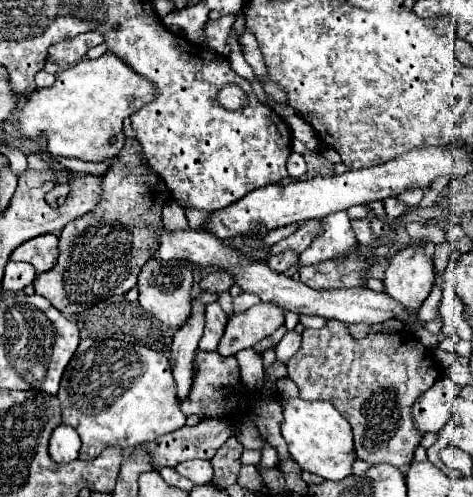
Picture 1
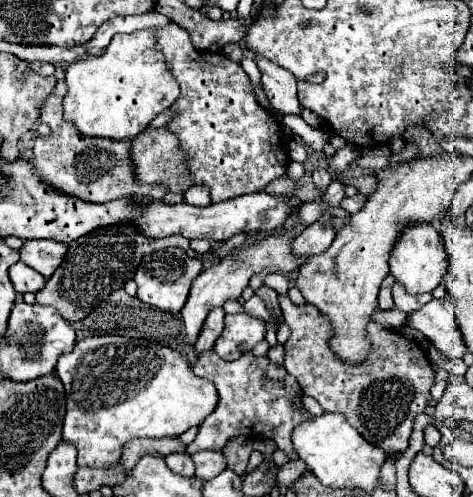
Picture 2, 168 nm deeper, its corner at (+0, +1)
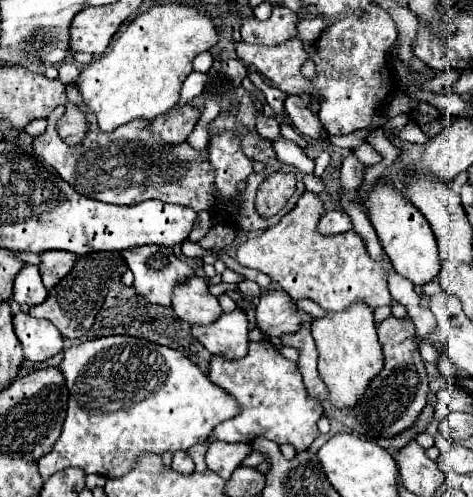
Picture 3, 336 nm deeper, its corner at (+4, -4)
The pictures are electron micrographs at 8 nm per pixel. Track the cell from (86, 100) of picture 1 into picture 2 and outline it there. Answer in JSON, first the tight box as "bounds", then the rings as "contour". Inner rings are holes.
{"bounds":[64,29,180,139],"contour":[[[154,29],[114,35],[100,57],[90,55],[68,65],[66,83],[68,95],[64,99],[64,119],[74,123],[86,137],[132,139],[180,95],[178,81],[166,71],[164,55],[156,49]]]}

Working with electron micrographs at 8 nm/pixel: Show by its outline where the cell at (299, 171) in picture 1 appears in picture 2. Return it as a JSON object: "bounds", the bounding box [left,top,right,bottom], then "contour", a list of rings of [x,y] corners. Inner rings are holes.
{"bounds":[288,139,306,163],"contour":[[[290,139],[288,141],[288,155],[290,155],[292,161],[304,163],[306,161],[306,147],[302,143],[298,143],[296,139]]]}

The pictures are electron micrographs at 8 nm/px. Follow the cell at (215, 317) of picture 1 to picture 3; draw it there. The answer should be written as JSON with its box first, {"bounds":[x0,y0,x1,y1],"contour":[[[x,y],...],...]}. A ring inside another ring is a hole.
{"bounds":[174,276,222,326],"contour":[[[196,276],[190,284],[182,284],[178,292],[174,292],[174,312],[180,320],[186,320],[190,326],[208,326],[220,318],[222,308],[208,292],[208,284],[204,278]]]}

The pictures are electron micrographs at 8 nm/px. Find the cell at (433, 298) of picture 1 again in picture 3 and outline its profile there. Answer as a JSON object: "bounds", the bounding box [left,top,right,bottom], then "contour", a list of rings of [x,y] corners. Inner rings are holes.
{"bounds":[234,192,394,310],"contour":[[[304,192],[298,204],[276,226],[256,238],[248,238],[238,248],[234,260],[244,268],[268,274],[294,300],[308,298],[318,302],[324,310],[342,310],[356,300],[366,300],[372,308],[392,306],[394,300],[386,286],[386,270],[392,268],[390,260],[384,258],[382,264],[370,260],[362,238],[352,230],[330,238],[318,234],[316,224],[320,216],[320,198],[312,192]]]}

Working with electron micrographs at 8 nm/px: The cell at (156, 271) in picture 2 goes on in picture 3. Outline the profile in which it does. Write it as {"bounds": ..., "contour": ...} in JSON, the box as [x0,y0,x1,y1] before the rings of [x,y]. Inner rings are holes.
{"bounds":[124,246,194,308],"contour":[[[142,246],[142,248],[130,248],[124,252],[128,268],[134,272],[134,290],[138,296],[148,300],[150,304],[158,304],[164,308],[172,306],[172,294],[174,288],[180,286],[184,280],[194,276],[194,270],[182,262],[180,258],[174,256],[172,248],[162,248],[162,246]]]}

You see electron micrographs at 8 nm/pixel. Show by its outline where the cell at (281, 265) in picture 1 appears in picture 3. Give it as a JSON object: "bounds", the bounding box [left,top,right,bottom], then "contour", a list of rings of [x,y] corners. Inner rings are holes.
{"bounds":[318,210,352,236],"contour":[[[340,210],[326,212],[318,222],[318,232],[324,236],[336,236],[336,234],[344,234],[348,230],[352,230],[352,222],[350,222],[348,214],[340,212]]]}

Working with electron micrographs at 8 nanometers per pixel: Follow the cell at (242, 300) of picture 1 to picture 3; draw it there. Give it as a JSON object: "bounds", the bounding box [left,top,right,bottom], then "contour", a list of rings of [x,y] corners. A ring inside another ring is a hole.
{"bounds":[256,290,298,336],"contour":[[[284,290],[264,292],[256,306],[256,324],[264,336],[282,336],[298,330],[298,314],[294,300]]]}

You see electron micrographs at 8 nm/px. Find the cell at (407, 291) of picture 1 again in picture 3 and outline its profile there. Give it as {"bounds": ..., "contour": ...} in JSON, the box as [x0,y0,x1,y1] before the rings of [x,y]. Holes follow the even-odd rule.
{"bounds":[366,188,440,286],"contour":[[[378,188],[378,192],[370,190],[366,194],[366,202],[370,204],[370,222],[380,238],[380,244],[390,258],[394,270],[408,278],[414,286],[424,286],[438,278],[440,274],[440,256],[438,256],[438,244],[432,234],[432,228],[428,220],[408,202],[394,192],[394,188]]]}

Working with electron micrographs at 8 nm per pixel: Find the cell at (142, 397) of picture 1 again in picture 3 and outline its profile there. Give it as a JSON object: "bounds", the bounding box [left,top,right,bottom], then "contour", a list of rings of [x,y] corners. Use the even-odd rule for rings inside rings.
{"bounds":[38,336,238,480],"contour":[[[108,336],[82,342],[64,352],[58,368],[64,374],[70,398],[62,426],[64,430],[58,442],[54,444],[52,452],[38,460],[40,476],[44,480],[46,476],[52,476],[54,472],[68,466],[76,466],[86,474],[118,478],[132,468],[142,452],[164,454],[168,450],[188,450],[190,446],[206,440],[216,424],[238,414],[236,400],[212,384],[208,376],[202,374],[200,368],[192,364],[184,354],[142,338]]]}

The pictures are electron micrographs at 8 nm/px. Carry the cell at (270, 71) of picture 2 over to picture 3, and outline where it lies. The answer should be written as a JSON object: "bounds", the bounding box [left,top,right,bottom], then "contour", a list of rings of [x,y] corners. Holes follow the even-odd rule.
{"bounds":[284,94,322,140],"contour":[[[288,94],[284,100],[284,110],[290,116],[294,128],[298,128],[302,134],[306,134],[308,138],[320,140],[320,130],[322,124],[318,120],[318,116],[300,100],[300,96],[292,96]]]}

